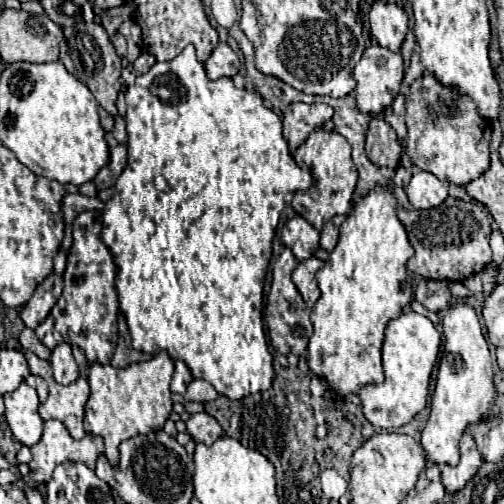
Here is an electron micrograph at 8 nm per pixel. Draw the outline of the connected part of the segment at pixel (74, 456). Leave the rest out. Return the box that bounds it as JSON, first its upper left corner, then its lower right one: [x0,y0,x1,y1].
[31,420,105,482]

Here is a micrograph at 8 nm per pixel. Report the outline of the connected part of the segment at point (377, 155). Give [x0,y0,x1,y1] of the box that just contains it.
[365,116,403,170]

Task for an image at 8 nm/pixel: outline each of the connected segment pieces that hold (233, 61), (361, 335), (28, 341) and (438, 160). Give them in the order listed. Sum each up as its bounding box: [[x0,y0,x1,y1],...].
[[205,44,239,80],[307,186,413,396],[19,328,49,360],[405,72,491,186]]

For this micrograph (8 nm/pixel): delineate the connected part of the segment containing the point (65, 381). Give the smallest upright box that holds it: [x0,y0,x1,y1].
[51,344,79,386]

